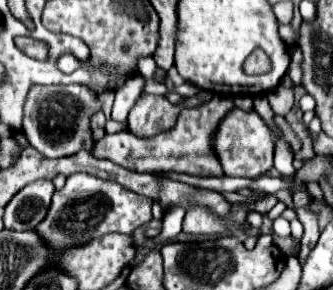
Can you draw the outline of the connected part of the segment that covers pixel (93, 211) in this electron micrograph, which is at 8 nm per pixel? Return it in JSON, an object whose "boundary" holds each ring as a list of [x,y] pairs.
{"boundary":[[[76,174],[66,180],[62,190],[54,192],[50,210],[46,218],[36,226],[36,234],[42,238],[42,242],[52,254],[60,254],[70,248],[84,246],[110,232],[130,234],[132,230],[148,224],[150,220],[152,220],[152,210],[150,210],[150,200],[146,196],[126,190],[124,186],[110,180],[100,180],[88,174]]]}

